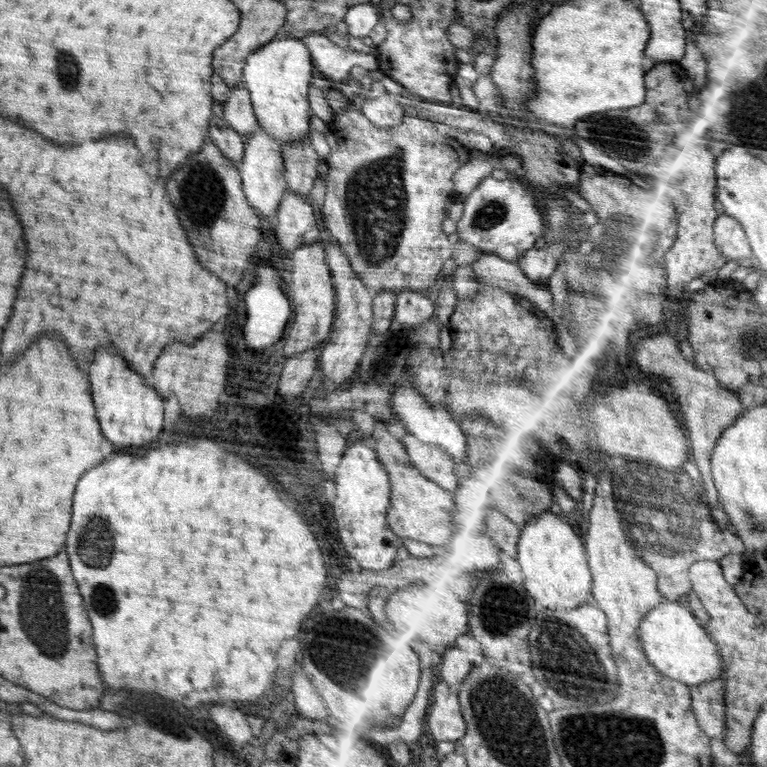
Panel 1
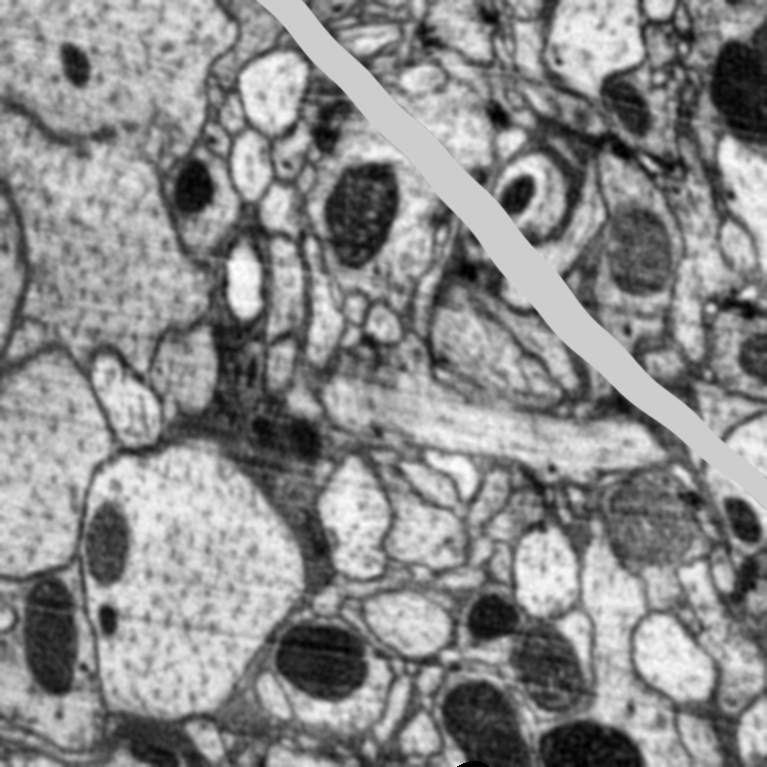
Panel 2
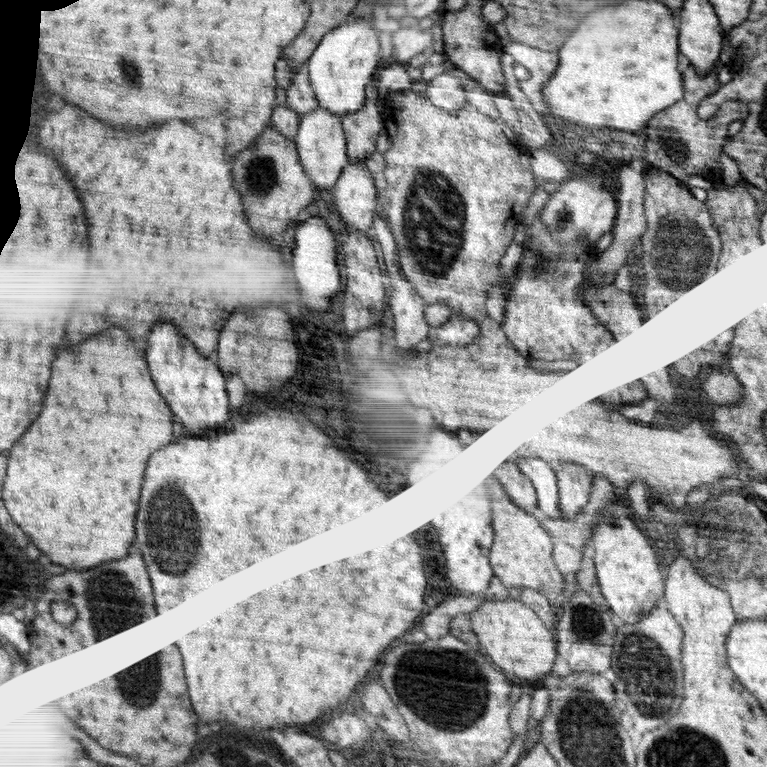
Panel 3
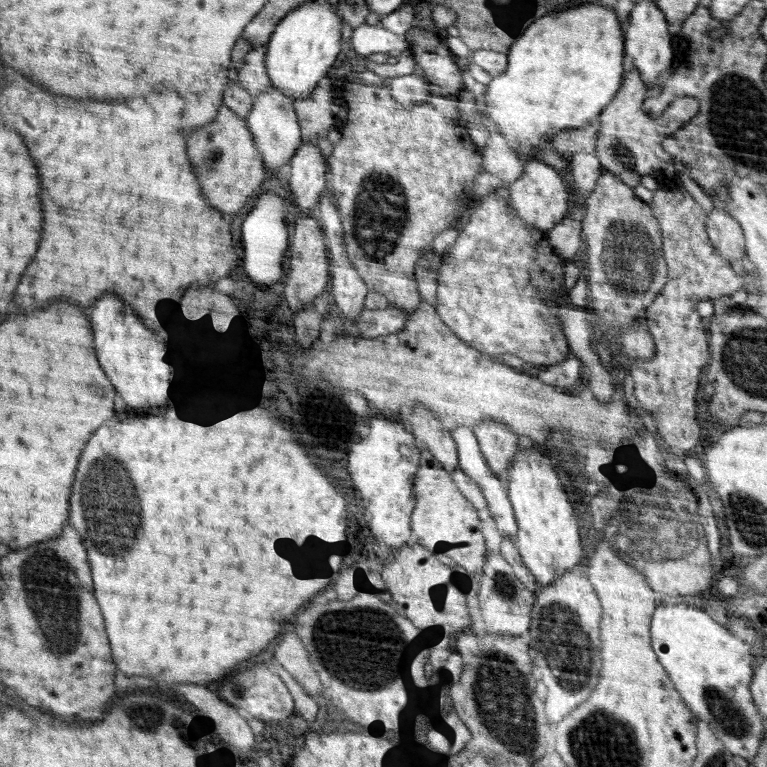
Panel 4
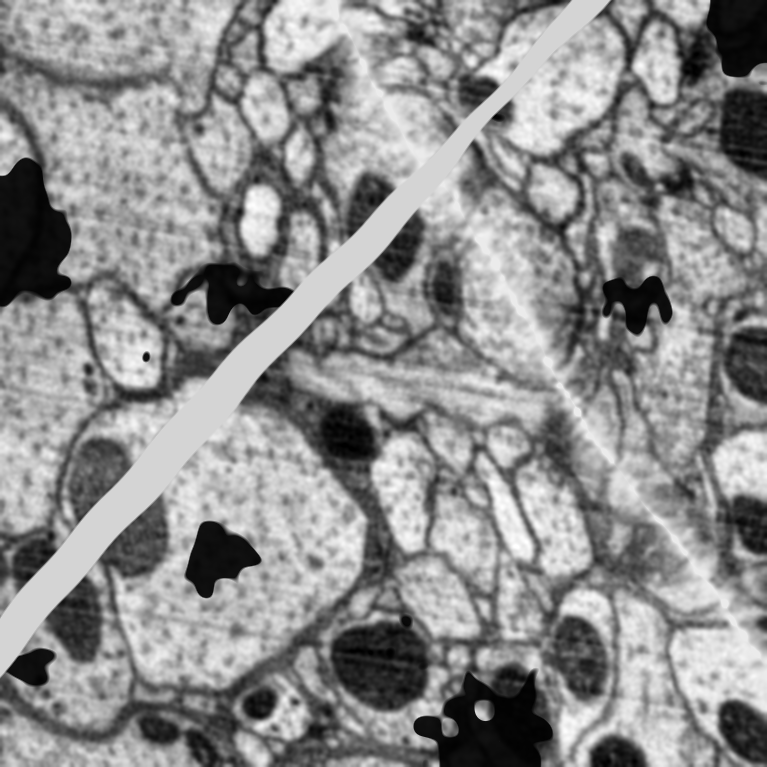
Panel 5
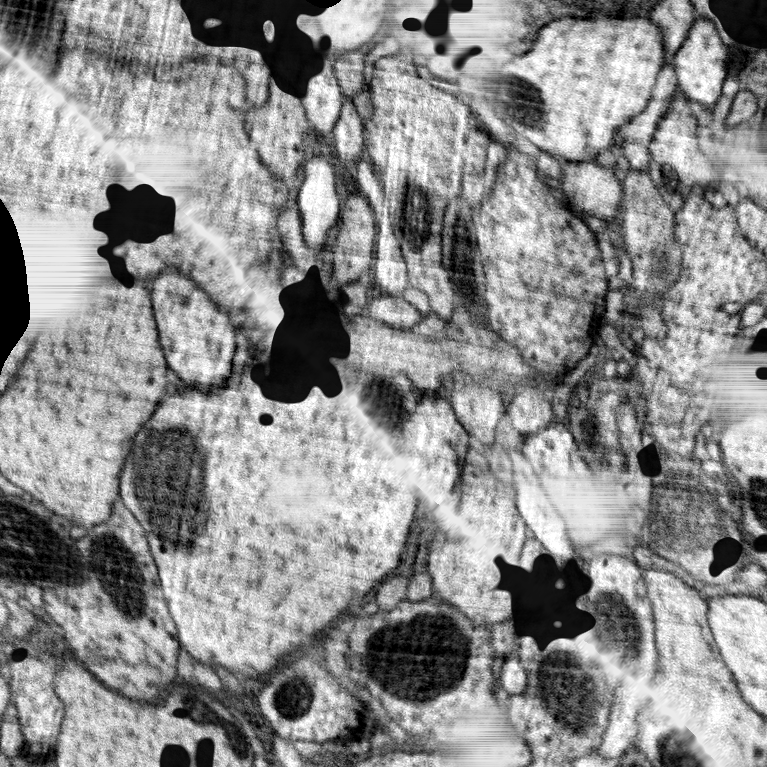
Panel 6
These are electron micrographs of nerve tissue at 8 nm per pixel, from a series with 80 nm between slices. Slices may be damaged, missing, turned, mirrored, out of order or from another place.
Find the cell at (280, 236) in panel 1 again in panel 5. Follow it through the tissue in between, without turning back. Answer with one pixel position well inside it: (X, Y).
(302, 157)

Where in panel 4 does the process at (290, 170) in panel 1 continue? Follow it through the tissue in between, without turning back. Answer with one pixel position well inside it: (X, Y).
(317, 113)

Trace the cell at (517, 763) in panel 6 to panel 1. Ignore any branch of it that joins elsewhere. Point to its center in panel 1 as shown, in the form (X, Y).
(445, 721)

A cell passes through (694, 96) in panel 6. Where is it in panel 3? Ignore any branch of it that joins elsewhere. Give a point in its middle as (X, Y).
(701, 39)

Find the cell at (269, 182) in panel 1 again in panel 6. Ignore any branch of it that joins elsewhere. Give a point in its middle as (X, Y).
(318, 86)

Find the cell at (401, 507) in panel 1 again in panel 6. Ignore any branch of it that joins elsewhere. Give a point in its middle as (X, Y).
(490, 509)

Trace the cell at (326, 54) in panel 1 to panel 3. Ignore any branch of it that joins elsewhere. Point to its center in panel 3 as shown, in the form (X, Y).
(408, 41)

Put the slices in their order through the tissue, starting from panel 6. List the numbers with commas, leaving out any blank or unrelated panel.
6, 5, 4, 3, 2, 1

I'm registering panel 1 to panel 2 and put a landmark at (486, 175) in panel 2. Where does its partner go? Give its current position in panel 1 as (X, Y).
(462, 198)

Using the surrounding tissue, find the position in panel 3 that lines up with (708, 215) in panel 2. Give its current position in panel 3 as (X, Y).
(749, 219)

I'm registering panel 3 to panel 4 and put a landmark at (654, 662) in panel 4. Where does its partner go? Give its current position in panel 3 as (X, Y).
(733, 680)

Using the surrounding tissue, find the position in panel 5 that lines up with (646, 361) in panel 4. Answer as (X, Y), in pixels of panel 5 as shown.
(651, 363)

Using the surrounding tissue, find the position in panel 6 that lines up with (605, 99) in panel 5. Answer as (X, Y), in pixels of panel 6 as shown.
(644, 94)

